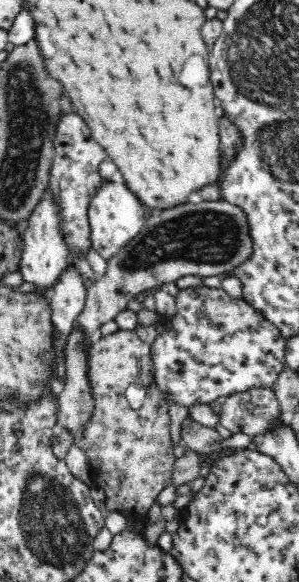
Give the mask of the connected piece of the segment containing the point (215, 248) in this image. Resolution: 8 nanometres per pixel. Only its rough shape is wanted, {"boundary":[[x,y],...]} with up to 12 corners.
{"boundary":[[228,201],[152,211],[86,290],[91,335],[127,301],[187,275],[222,277],[253,251]]}

